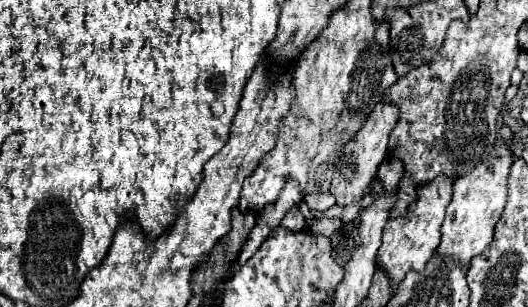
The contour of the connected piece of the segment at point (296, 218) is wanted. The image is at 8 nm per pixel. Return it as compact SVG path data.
M297 206L291 208L291 210L285 214L285 218L281 220L281 226L287 228L289 232L299 232L299 230L305 228L305 218L303 218L303 214L299 212Z

